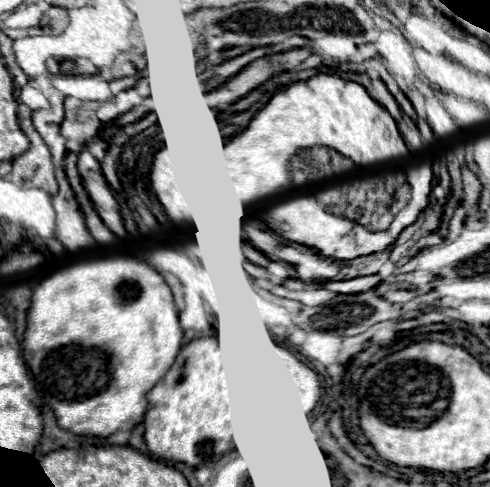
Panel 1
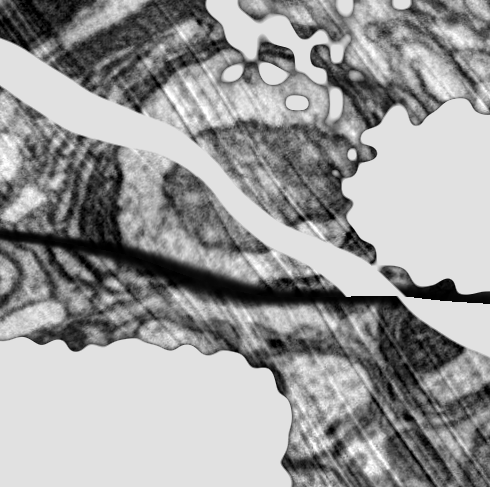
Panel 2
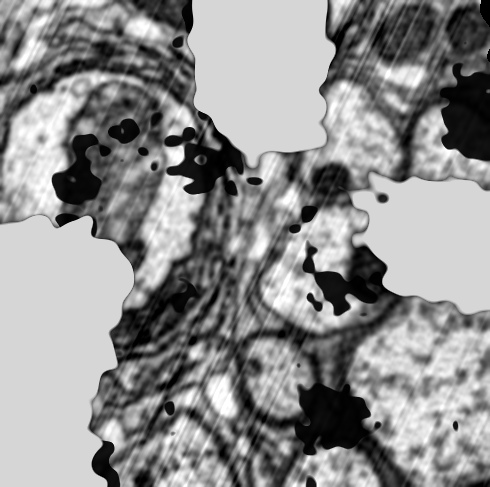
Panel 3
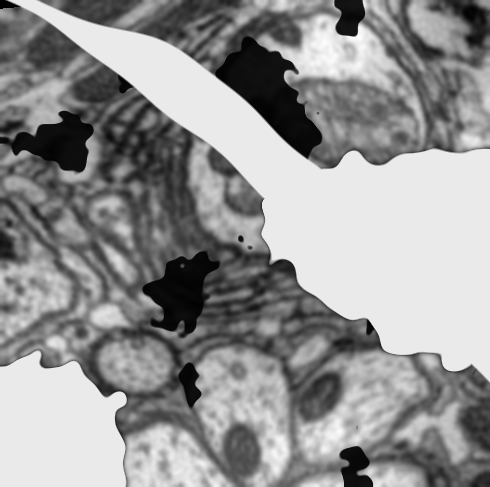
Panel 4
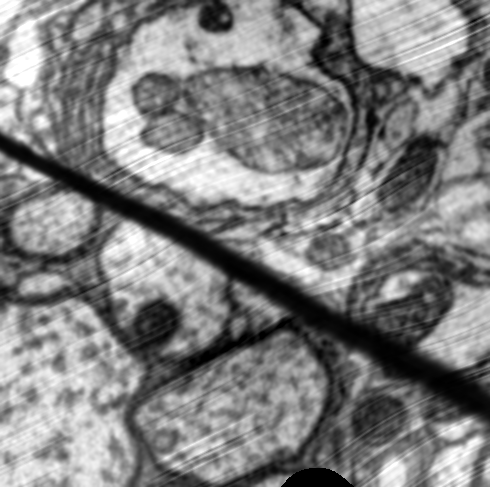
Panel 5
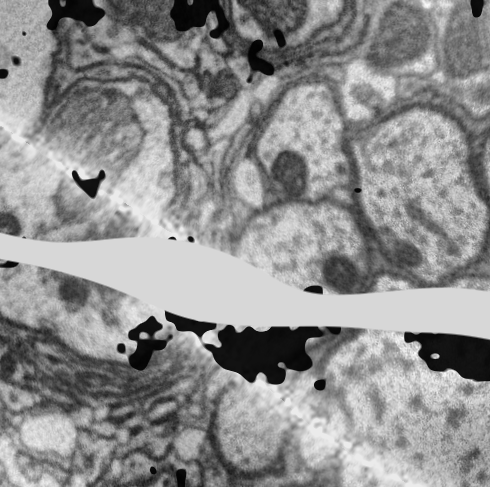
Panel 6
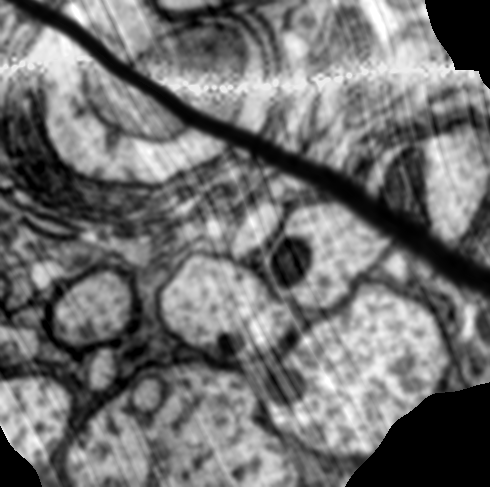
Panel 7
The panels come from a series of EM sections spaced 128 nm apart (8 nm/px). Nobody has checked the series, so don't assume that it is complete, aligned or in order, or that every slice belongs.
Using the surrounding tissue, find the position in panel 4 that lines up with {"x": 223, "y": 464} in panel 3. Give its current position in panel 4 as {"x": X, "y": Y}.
{"x": 41, "y": 322}

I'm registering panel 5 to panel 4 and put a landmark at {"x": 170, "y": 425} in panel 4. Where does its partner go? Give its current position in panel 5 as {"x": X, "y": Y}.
{"x": 67, "y": 297}

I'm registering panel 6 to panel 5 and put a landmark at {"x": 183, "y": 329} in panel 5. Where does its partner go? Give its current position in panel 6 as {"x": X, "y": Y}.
{"x": 343, "y": 241}

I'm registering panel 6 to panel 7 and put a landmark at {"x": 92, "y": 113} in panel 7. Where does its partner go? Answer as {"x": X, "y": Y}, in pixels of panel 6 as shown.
{"x": 80, "y": 317}

